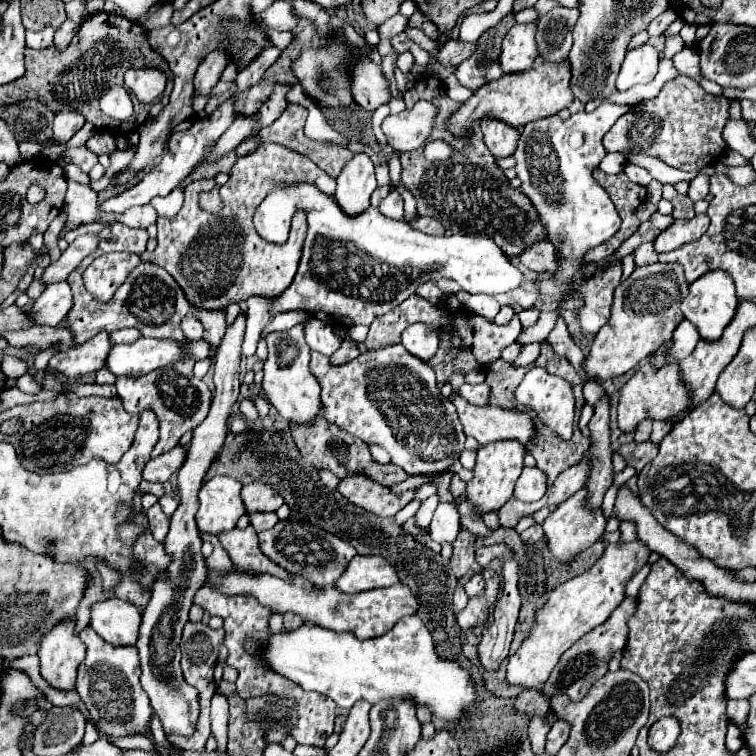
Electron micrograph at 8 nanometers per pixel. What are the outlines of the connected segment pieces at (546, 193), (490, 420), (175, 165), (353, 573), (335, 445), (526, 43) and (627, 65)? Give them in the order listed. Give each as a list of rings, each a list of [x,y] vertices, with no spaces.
[[[605,101],[593,113],[575,113],[565,121],[559,119],[559,115],[539,119],[523,127],[517,153],[513,155],[517,159],[515,171],[521,179],[521,191],[529,193],[529,199],[535,201],[533,205],[537,207],[541,221],[549,229],[549,239],[555,241],[555,247],[561,251],[555,277],[551,279],[547,273],[541,273],[537,289],[553,299],[559,299],[569,291],[581,293],[585,297],[585,305],[579,311],[579,325],[583,333],[593,335],[609,321],[613,291],[621,279],[621,263],[611,263],[607,269],[597,271],[589,281],[581,283],[581,257],[591,247],[597,247],[615,235],[619,231],[621,217],[605,189],[593,179],[591,173],[607,155],[601,143],[603,135],[631,109],[633,105],[613,105]]]
[[[459,393],[453,395],[453,405],[457,407],[463,433],[475,437],[479,445],[511,439],[527,449],[527,443],[535,437],[533,419],[525,411],[489,405],[473,407]]]
[[[225,101],[219,109],[215,109],[215,113],[211,113],[209,117],[205,119],[199,119],[197,127],[193,123],[191,129],[187,131],[179,131],[179,133],[173,133],[169,137],[169,151],[161,157],[161,161],[151,169],[147,171],[139,183],[135,183],[131,189],[115,195],[115,197],[109,197],[105,199],[101,205],[99,205],[99,211],[103,213],[125,213],[125,209],[133,207],[133,205],[147,205],[153,197],[165,197],[169,195],[175,187],[181,185],[181,181],[197,167],[201,155],[221,137],[221,133],[225,133],[229,129],[229,125],[233,123],[235,119],[235,111],[233,111],[233,105],[229,101]]]
[[[355,555],[335,587],[343,593],[361,593],[377,587],[389,587],[395,583],[399,583],[397,571],[383,557]]]
[[[317,415],[317,421],[313,421],[313,425],[293,425],[289,421],[289,431],[293,435],[293,441],[299,449],[299,453],[317,469],[329,469],[331,473],[335,473],[337,477],[345,477],[349,473],[357,473],[357,471],[365,471],[371,475],[371,479],[375,479],[381,485],[395,485],[399,481],[405,481],[409,475],[397,467],[397,465],[379,465],[371,459],[371,453],[367,449],[367,445],[359,439],[353,437],[351,433],[345,433],[343,429],[339,429],[333,423],[327,423],[325,417]]]
[[[537,23],[513,25],[501,43],[501,69],[505,75],[521,73],[533,67],[537,59],[535,43]]]
[[[643,45],[639,49],[631,49],[621,65],[621,73],[617,77],[617,91],[627,91],[629,87],[637,83],[649,83],[657,75],[657,65],[659,65],[661,53],[651,47]]]

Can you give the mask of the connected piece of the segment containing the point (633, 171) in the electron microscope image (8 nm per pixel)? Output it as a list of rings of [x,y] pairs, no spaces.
[[[627,165],[627,167],[625,167],[625,173],[627,173],[627,177],[629,177],[631,181],[635,181],[635,183],[639,183],[639,185],[643,185],[643,187],[647,187],[649,181],[651,181],[649,171],[643,169],[643,167],[637,167],[637,165]]]

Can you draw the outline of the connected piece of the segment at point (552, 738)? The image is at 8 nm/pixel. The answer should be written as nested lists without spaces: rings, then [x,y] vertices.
[[[557,719],[557,721],[553,723],[553,727],[551,727],[549,735],[547,735],[547,745],[545,745],[547,753],[557,755],[557,753],[559,753],[559,749],[565,745],[567,737],[569,737],[569,723],[565,723],[565,721]]]

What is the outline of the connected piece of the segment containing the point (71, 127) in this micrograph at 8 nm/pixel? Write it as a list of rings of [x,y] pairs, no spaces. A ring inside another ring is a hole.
[[[69,109],[61,111],[55,115],[53,121],[53,137],[61,141],[69,141],[83,125],[85,125],[85,117],[81,117],[81,113],[73,113]]]

